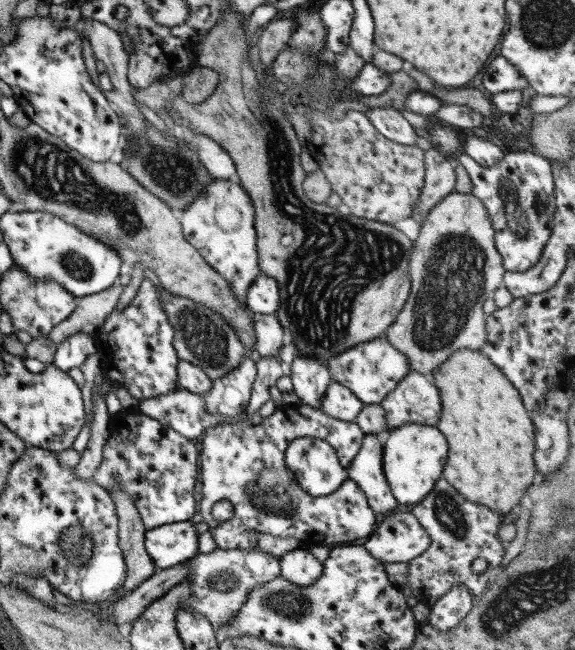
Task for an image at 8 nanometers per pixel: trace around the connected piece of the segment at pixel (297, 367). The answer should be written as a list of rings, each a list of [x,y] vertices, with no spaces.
[[[295,355],[290,366],[292,391],[301,404],[318,408],[319,401],[329,384],[329,375],[325,364],[311,355]]]

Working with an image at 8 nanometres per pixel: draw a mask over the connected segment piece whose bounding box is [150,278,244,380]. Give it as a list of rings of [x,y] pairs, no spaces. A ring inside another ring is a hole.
[[[155,278],[150,281],[158,292],[158,300],[162,304],[162,311],[166,313],[171,328],[174,329],[173,348],[178,360],[184,360],[201,369],[211,380],[221,378],[226,372],[231,372],[244,357],[241,342],[237,340],[235,332],[229,328],[229,323],[214,310],[194,303],[185,297],[172,295],[167,292]]]

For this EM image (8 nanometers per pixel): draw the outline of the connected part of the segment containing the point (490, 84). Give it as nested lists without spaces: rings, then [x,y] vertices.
[[[495,56],[485,68],[481,84],[492,95],[507,90],[523,90],[527,88],[526,80],[520,75],[519,69],[515,68],[503,56]]]

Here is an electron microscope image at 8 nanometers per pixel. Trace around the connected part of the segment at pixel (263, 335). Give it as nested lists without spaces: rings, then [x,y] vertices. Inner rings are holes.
[[[251,313],[253,329],[255,329],[254,357],[273,356],[286,341],[285,331],[276,316]]]

